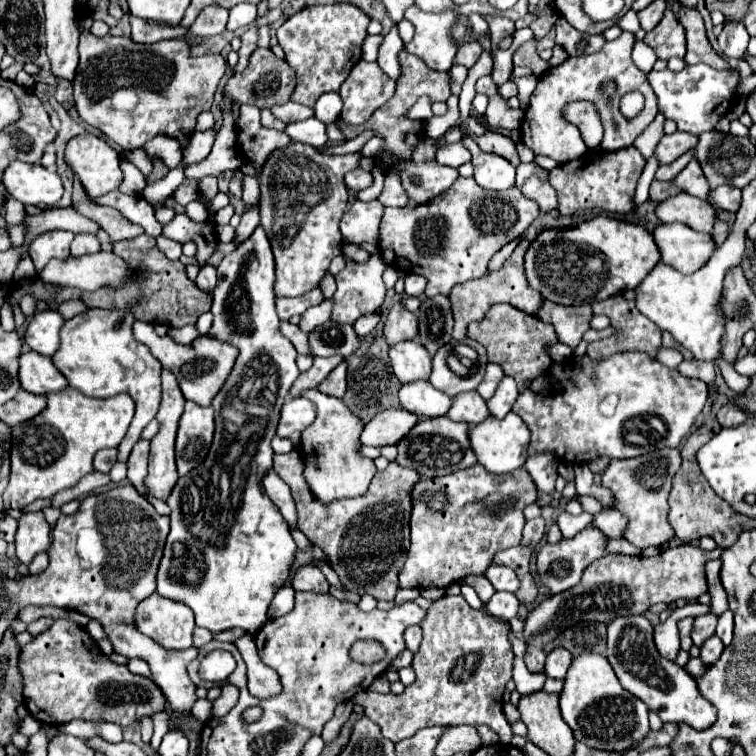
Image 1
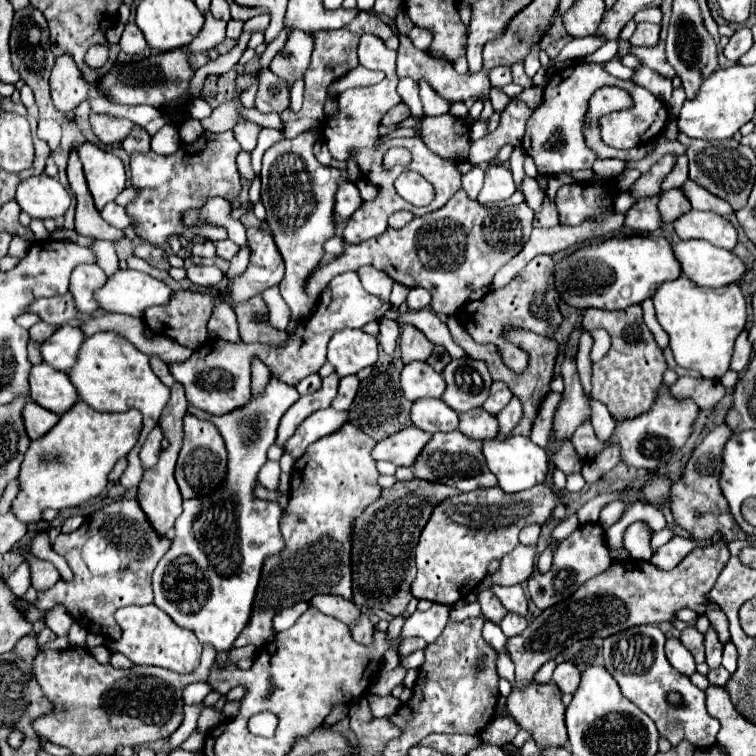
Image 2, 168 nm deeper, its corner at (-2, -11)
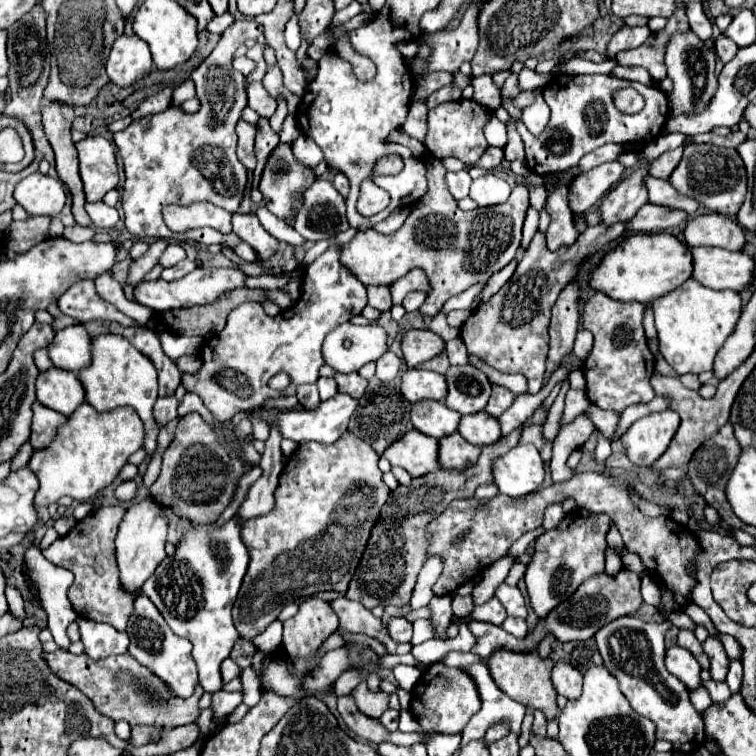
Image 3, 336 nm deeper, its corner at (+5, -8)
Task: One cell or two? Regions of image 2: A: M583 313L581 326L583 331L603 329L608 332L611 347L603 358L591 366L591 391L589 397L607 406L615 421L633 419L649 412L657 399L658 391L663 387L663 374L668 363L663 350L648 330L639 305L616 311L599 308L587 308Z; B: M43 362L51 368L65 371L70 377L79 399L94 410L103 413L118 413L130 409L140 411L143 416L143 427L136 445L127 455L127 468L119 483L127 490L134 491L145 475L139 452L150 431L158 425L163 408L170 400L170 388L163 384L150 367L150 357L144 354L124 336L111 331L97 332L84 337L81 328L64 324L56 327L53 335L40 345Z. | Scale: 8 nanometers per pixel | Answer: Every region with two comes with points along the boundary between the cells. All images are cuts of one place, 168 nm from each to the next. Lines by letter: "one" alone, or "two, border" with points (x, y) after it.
A: one
B: two, border (85, 337), (77, 351), (76, 361), (66, 372)

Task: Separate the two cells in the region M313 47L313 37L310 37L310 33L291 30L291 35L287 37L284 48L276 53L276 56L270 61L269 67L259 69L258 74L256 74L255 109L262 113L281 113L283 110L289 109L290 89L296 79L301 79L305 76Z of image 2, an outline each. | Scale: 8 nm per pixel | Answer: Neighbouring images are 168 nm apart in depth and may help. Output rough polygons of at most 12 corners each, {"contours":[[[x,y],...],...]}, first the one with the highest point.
{"contours":[[[291,30],[270,70],[292,87],[305,76],[310,33]],[[270,67],[259,69],[255,109],[289,109],[291,87]]]}

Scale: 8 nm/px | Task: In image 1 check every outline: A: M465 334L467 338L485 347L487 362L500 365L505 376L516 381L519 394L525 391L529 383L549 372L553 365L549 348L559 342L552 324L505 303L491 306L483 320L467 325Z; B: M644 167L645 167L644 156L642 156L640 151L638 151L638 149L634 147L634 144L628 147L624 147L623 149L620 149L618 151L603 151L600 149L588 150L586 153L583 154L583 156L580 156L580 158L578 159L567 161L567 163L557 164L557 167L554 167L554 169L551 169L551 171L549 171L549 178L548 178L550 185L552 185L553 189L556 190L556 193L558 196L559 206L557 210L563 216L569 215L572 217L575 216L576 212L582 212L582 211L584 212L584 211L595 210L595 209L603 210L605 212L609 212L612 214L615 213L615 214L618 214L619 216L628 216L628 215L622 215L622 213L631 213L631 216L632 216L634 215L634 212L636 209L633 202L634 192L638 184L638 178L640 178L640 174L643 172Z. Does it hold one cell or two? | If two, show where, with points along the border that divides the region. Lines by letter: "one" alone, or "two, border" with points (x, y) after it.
A: one
B: one

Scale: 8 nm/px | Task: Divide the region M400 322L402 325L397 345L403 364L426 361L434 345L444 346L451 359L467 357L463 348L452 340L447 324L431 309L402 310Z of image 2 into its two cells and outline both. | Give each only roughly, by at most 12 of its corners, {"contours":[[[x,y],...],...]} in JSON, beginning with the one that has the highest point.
{"contours":[[[431,309],[402,310],[430,342],[444,346],[451,359],[467,357],[452,340],[447,324]],[[401,325],[401,360],[426,361],[435,344],[415,326]]]}

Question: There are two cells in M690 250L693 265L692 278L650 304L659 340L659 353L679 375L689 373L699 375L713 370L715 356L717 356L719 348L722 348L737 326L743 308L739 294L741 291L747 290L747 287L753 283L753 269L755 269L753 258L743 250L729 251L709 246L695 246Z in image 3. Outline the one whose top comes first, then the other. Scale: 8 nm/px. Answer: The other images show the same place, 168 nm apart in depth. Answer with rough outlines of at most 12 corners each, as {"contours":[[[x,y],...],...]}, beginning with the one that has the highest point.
{"contours":[[[695,246],[692,278],[740,294],[753,283],[748,253]],[[694,278],[650,304],[679,375],[712,371],[743,308]]]}

